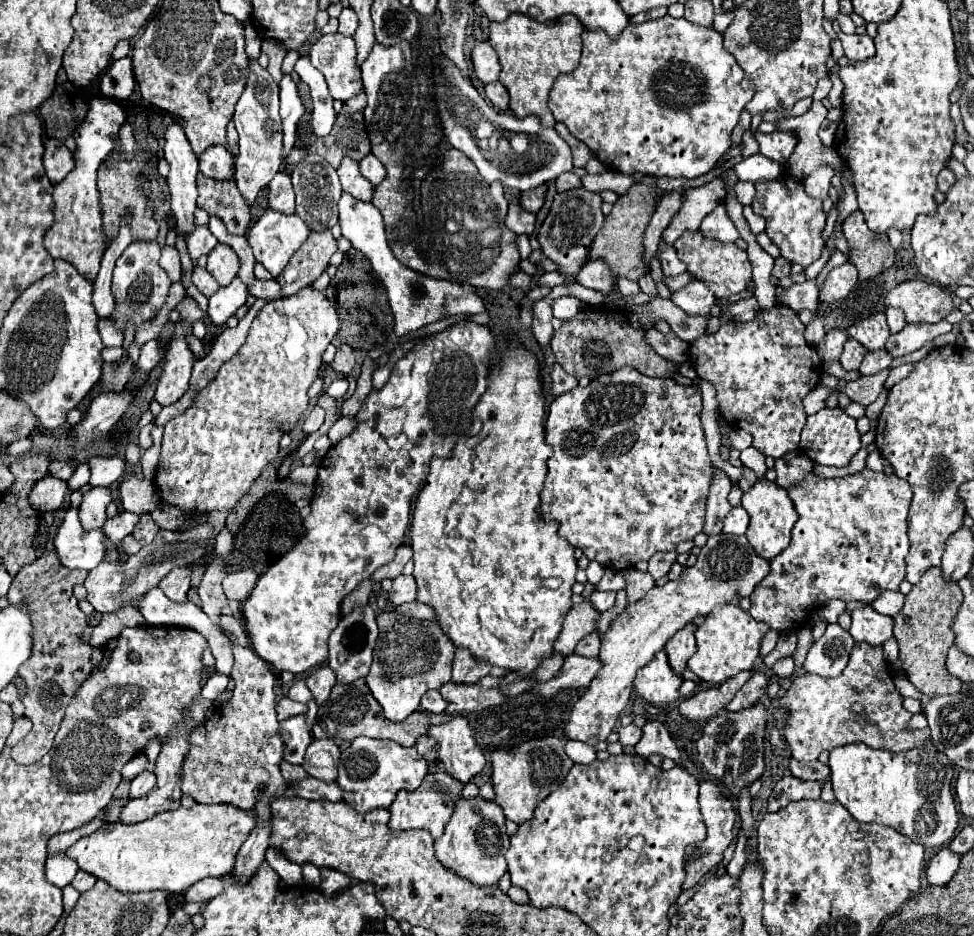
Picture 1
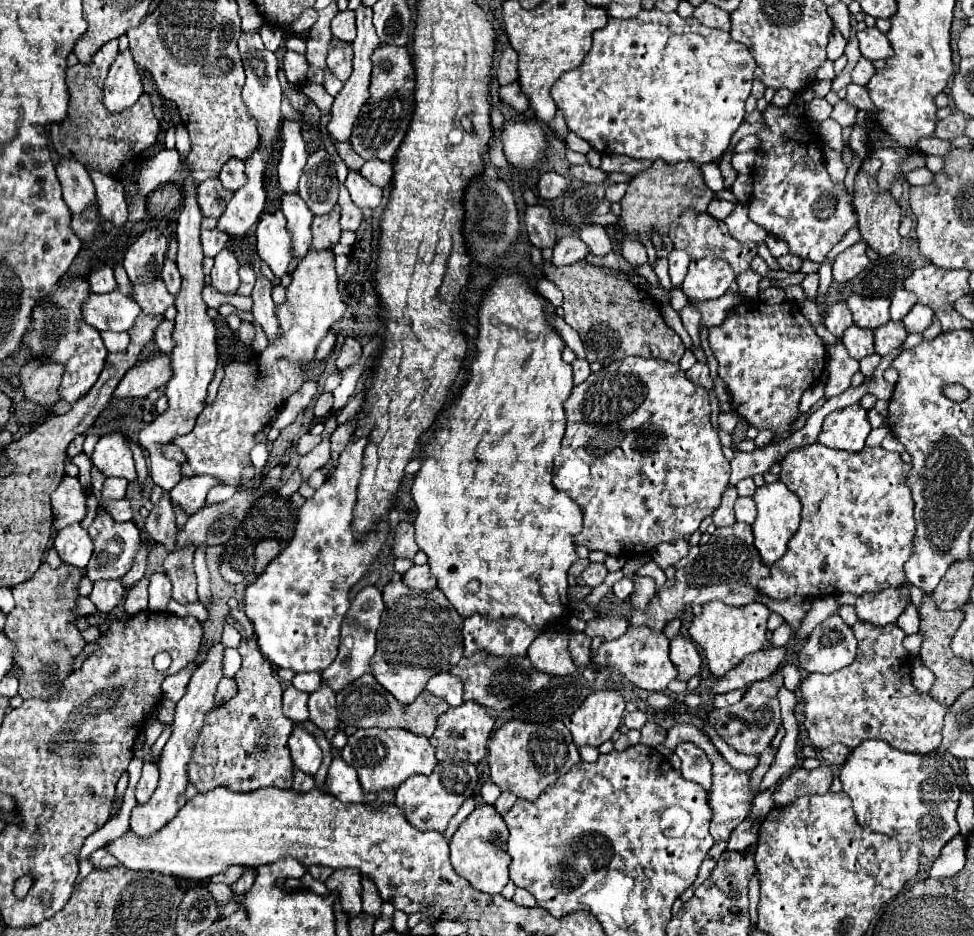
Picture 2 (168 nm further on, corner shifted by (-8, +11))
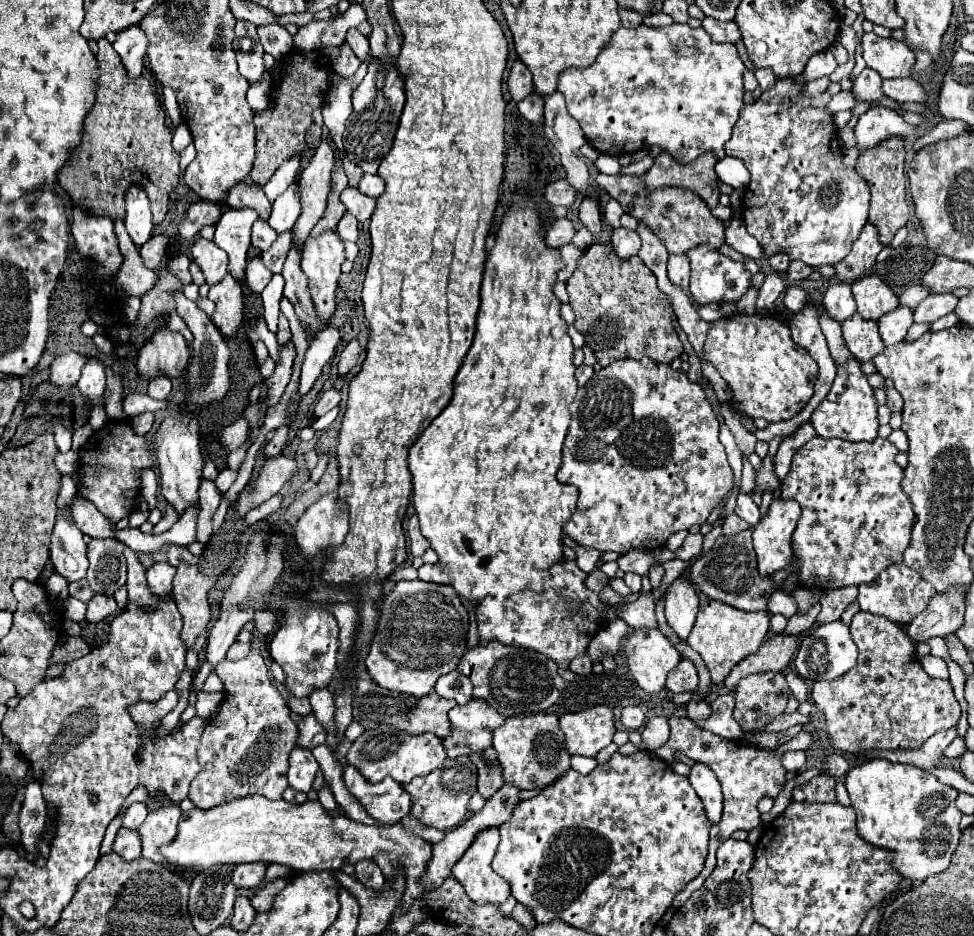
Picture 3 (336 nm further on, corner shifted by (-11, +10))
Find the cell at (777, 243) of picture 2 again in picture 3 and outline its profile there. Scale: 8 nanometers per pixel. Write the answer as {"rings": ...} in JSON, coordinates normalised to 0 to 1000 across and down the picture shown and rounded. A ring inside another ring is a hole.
{"rings":[[[798,270],[794,275],[790,275],[790,283],[794,285],[794,290],[798,292],[808,292],[808,285],[810,285],[810,275],[806,270]]]}

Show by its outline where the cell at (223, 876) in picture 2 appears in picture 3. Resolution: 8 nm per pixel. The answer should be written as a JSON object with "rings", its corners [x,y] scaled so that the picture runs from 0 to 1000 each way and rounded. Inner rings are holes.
{"rings":[[[252,922],[243,924],[239,931],[239,943],[243,943],[245,950],[260,950],[270,943],[274,931],[274,922]]]}

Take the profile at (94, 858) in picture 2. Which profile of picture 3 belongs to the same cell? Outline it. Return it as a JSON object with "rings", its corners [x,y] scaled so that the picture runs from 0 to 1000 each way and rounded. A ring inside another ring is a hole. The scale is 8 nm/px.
{"rings":[[[122,886],[120,896],[116,901],[116,909],[120,913],[124,913],[126,918],[130,918],[130,920],[143,918],[145,916],[145,894],[143,894],[143,890],[141,888]]]}

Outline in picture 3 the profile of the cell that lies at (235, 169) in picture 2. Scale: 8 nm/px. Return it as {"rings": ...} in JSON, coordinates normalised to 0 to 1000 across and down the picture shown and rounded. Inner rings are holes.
{"rings":[[[243,196],[235,208],[233,208],[233,219],[239,223],[262,223],[266,234],[274,234],[278,230],[278,215],[270,206],[266,198],[254,198],[254,196]]]}

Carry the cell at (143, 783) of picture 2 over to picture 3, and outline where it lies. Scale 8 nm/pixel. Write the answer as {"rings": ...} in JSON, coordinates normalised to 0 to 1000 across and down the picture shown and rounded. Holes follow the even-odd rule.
{"rings":[[[137,858],[137,860],[130,864],[124,884],[139,888],[139,886],[149,877],[149,873],[151,873],[151,860],[149,860],[149,858]]]}

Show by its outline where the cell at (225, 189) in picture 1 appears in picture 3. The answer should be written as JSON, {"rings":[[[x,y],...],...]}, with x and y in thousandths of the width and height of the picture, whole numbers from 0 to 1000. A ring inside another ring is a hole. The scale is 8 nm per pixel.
{"rings":[[[215,215],[198,217],[192,225],[192,234],[182,240],[182,247],[188,255],[194,257],[206,247],[206,243],[219,240],[225,232],[227,232],[227,223],[223,217],[215,217]]]}

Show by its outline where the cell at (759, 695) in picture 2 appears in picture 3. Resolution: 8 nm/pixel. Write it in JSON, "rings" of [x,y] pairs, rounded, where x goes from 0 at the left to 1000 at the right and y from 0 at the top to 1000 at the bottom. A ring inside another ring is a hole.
{"rings":[[[777,719],[761,725],[755,734],[755,770],[773,783],[806,760],[810,734],[802,719]]]}

